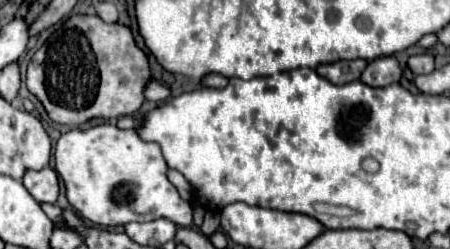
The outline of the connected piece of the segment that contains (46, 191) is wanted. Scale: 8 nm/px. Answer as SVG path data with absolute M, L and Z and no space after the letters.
M46 166L42 170L28 170L22 178L26 190L38 200L38 202L50 202L54 204L58 198L58 174Z

